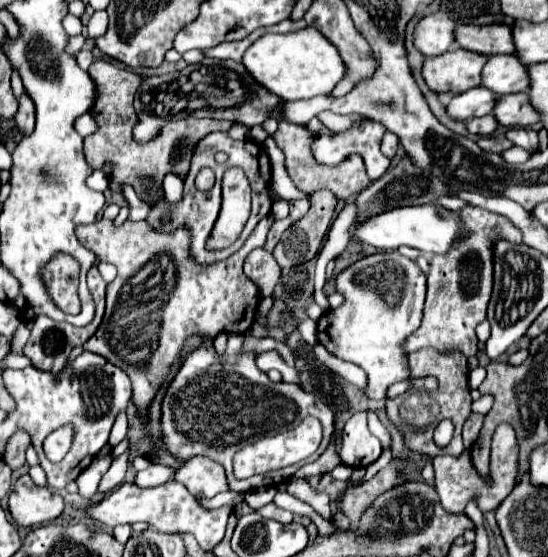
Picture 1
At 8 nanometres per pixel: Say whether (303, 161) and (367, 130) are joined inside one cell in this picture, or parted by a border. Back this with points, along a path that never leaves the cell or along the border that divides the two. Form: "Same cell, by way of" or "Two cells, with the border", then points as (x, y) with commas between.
Two cells, with the border (312, 141), (311, 154), (314, 156), (315, 162), (322, 165), (335, 166), (351, 155), (358, 154), (365, 163), (367, 174), (371, 181)

